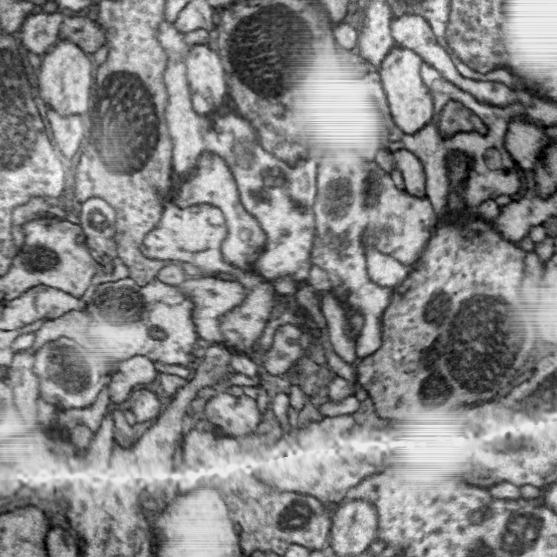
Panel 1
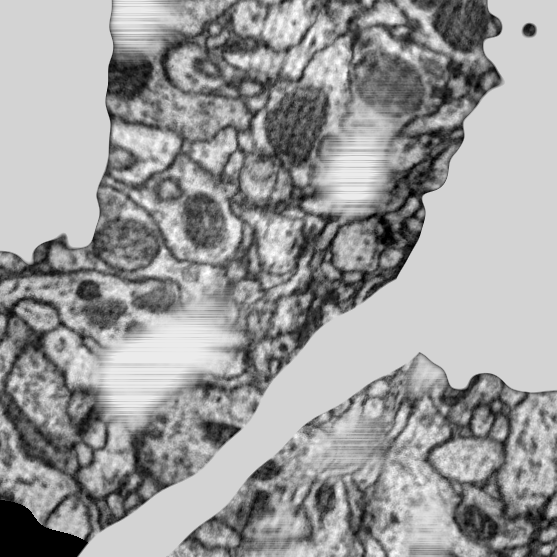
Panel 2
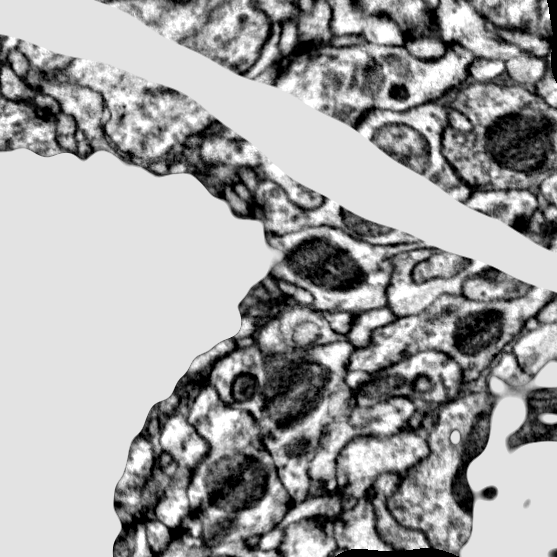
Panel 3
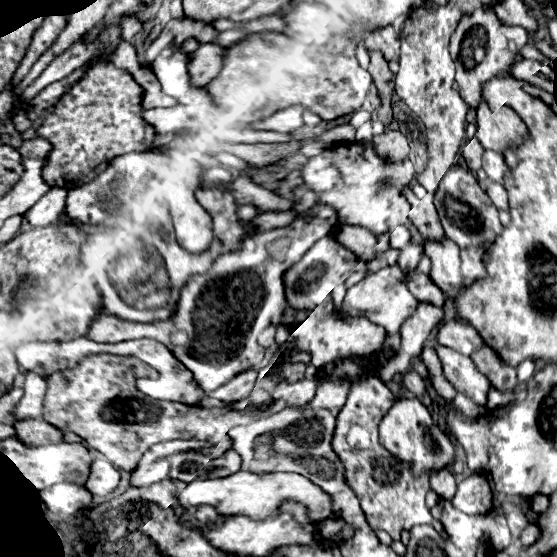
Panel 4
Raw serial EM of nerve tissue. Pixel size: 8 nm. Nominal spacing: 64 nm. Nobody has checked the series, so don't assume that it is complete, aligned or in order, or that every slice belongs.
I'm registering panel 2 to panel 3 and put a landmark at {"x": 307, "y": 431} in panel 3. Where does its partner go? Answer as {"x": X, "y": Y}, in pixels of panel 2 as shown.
{"x": 310, "y": 77}

